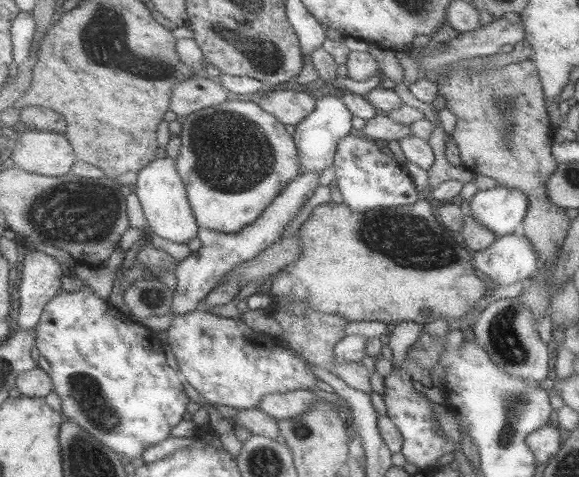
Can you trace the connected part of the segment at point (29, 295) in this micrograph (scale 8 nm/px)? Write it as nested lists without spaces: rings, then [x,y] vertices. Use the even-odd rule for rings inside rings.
[[[34,248],[27,253],[23,264],[23,279],[19,286],[21,330],[32,330],[41,324],[49,302],[64,291],[64,268],[54,256]]]

